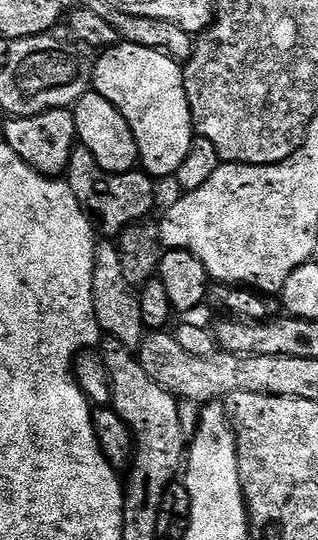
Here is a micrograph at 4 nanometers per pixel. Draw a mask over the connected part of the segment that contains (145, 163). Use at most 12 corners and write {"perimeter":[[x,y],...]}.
{"perimeter":[[122,41],[93,90],[133,129],[142,170],[170,180],[197,137],[182,66]]}

